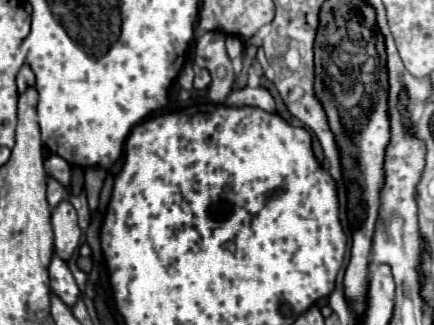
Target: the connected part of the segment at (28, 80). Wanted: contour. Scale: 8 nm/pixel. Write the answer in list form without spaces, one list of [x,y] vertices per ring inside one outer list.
[[[24,64],[18,72],[18,78],[16,78],[16,86],[18,86],[18,92],[24,94],[28,88],[34,86],[34,72],[30,70],[28,64]]]

